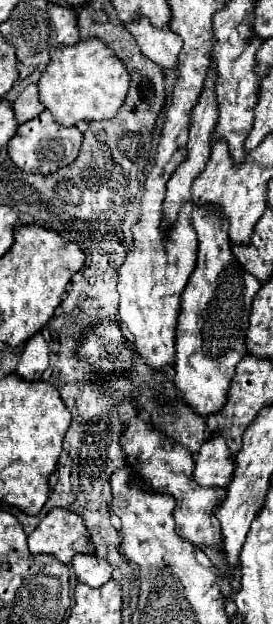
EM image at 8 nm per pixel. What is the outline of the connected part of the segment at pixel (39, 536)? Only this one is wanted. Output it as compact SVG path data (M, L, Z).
M55 507L29 535L31 553L47 553L69 565L77 553L93 553L87 529L77 513Z

